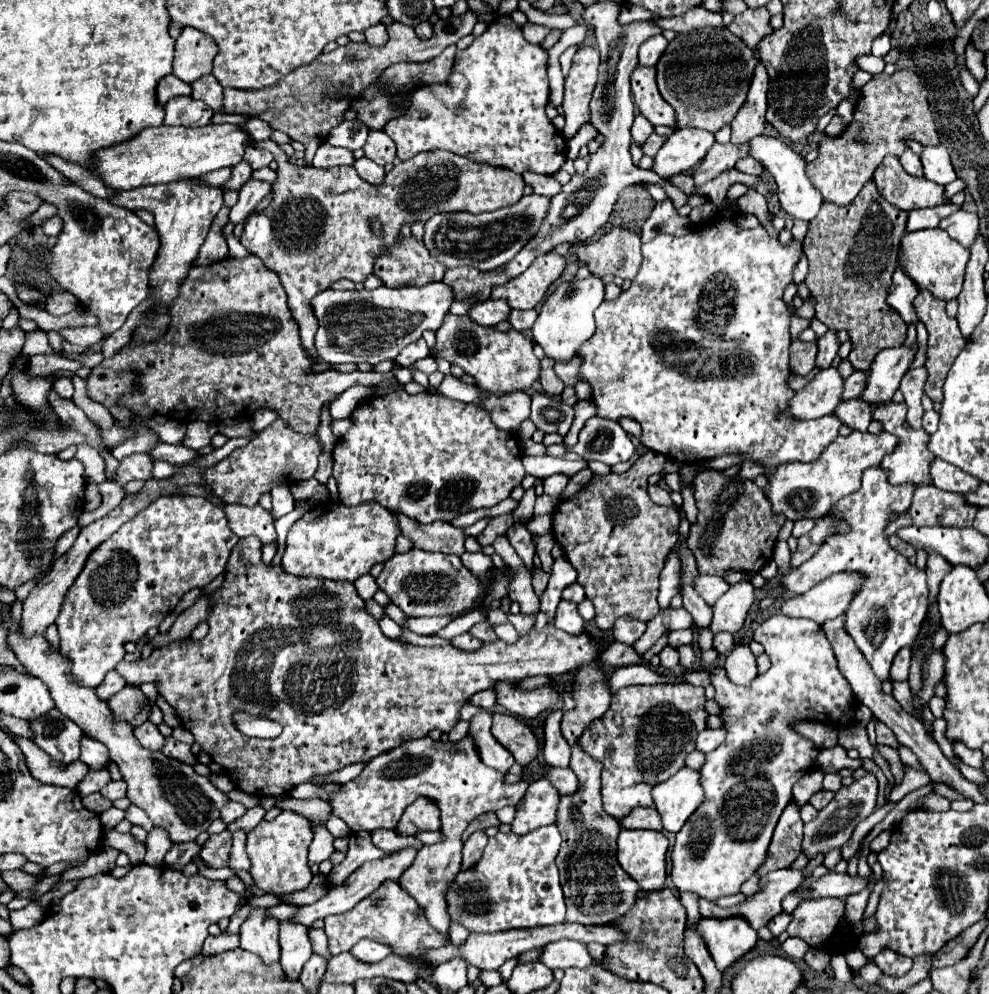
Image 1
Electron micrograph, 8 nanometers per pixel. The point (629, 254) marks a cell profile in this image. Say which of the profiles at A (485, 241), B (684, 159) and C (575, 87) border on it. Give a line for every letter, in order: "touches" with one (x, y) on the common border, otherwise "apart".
A: apart
B: apart
C: apart

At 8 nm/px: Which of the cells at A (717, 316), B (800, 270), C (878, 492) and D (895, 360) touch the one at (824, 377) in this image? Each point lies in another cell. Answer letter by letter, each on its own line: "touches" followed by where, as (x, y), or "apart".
A: touches (804, 419)
B: apart
C: apart
D: apart

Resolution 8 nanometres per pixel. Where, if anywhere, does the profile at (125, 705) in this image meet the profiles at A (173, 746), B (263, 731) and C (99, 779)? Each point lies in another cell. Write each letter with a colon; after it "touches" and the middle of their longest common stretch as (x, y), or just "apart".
A: apart
B: apart
C: apart

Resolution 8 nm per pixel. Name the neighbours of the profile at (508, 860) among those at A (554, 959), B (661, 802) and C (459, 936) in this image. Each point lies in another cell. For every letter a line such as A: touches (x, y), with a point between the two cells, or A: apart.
A: apart
B: apart
C: touches (462, 924)

